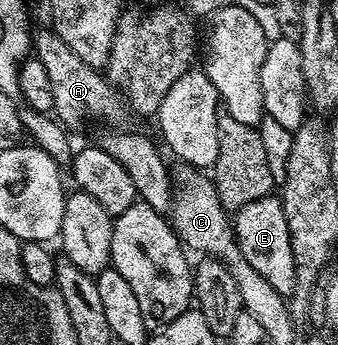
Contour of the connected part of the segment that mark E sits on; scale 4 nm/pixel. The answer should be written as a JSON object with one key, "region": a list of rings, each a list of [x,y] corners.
{"region":[[[268,196],[261,200],[252,200],[245,204],[245,208],[234,211],[233,229],[235,242],[241,248],[241,256],[245,256],[251,267],[279,294],[292,295],[295,286],[295,264],[282,197]]]}

